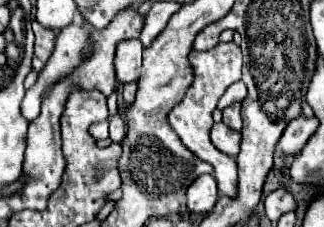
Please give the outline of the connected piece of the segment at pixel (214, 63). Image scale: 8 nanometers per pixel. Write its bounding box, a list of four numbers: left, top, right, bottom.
[168,43,242,197]

